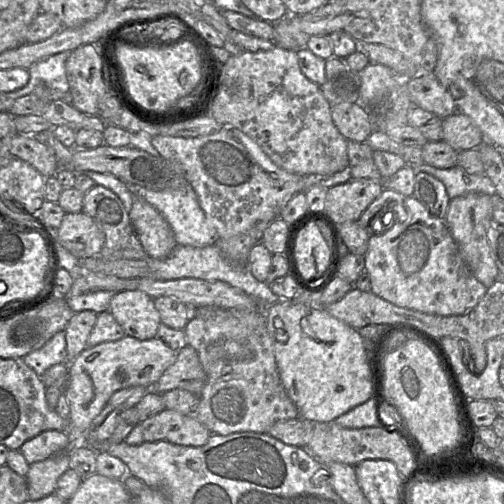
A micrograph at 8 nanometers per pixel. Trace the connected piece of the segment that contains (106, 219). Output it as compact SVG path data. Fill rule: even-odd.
M94 185L84 194L82 212L89 215L105 235L105 243L100 251L102 258L106 260L146 259L147 254L135 233L128 211L119 197L110 189Z

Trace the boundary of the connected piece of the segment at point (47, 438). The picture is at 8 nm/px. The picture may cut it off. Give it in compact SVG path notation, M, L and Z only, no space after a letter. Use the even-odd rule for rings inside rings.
M46 430L27 440L19 450L31 465L57 453L68 451L71 447L70 438L66 432Z

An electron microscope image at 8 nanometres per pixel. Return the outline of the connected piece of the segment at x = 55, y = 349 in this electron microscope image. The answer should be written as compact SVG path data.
M65 331L56 333L46 344L23 357L24 363L41 377L51 366L67 362Z

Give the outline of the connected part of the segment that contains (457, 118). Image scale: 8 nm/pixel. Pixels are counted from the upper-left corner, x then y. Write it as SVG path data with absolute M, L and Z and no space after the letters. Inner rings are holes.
M455 112L443 119L443 141L457 151L478 148L485 137L473 120L465 114Z

